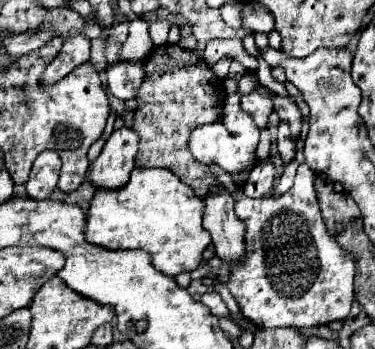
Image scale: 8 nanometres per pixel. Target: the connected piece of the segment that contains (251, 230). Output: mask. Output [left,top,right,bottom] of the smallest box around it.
[228,164,354,328]

